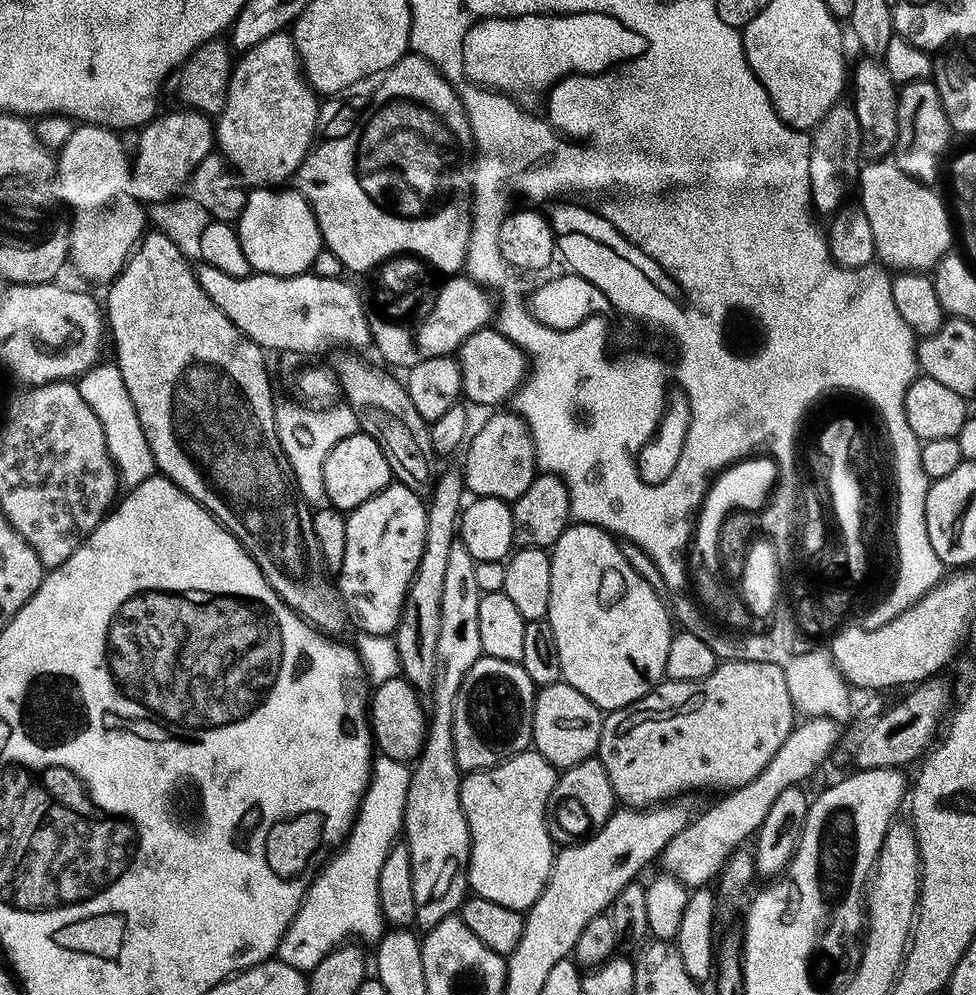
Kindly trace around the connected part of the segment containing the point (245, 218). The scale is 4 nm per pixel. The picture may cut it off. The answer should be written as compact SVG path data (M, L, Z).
M264 186L248 197L238 221L240 245L253 273L303 276L324 248L324 237L303 192L289 186Z

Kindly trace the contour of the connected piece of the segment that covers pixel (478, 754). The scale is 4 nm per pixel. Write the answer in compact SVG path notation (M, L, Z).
M481 654L478 662L470 666L456 699L452 723L456 765L465 773L479 772L486 768L494 768L520 752L529 751L532 744L532 706L536 702L537 691L537 685L533 684L530 674L526 674L523 664Z

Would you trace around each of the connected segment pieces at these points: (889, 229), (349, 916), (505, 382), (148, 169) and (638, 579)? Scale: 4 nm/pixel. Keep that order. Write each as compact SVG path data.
M876 158L873 164L865 163L860 169L858 196L862 201L874 230L876 256L881 265L894 270L932 270L943 256L949 255L952 244L952 224L948 221L948 208L944 200L925 181L917 179L911 172L891 164L891 159Z
M383 754L375 757L368 791L364 793L364 801L360 804L360 810L352 822L352 831L348 833L346 843L337 851L341 852L329 862L328 869L313 884L311 881L307 885L300 910L289 924L284 939L280 941L278 956L285 964L308 974L338 946L343 945L349 939L347 936L361 936L369 946L379 944L384 937L386 921L380 910L379 871L382 870L384 859L402 832L409 775L410 768L407 763L392 760Z
M485 326L474 330L459 346L454 359L460 366L460 387L465 401L485 406L500 404L524 383L530 364L524 352L510 343L499 328Z
M189 108L178 110L164 116L162 114L143 127L140 152L136 157L149 186L166 198L177 197L185 191L183 188L191 182L196 170L216 144L215 125L207 115Z
M576 522L565 528L550 549L552 577L546 619L558 642L560 675L601 710L625 708L641 700L665 679L666 654L674 635L669 605L667 608L660 601L660 592L632 568L625 549L620 549L615 542L605 529Z

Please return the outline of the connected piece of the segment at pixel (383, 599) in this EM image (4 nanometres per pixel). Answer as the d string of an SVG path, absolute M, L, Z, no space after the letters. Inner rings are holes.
M399 482L389 483L388 487L377 490L369 500L363 500L347 513L344 525L344 553L338 565L340 577L334 583L344 603L345 613L357 620L363 631L372 635L392 636L396 632L404 613L405 600L412 584L413 576L419 568L424 543L426 542L428 510L425 501L414 490Z

